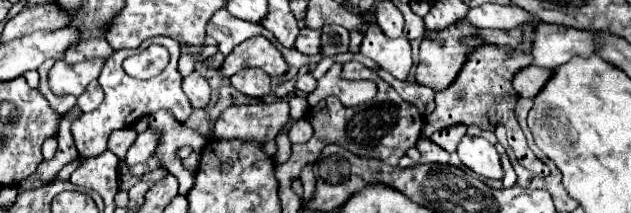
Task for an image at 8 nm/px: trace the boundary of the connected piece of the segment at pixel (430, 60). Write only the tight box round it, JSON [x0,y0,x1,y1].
[416,21,482,91]

